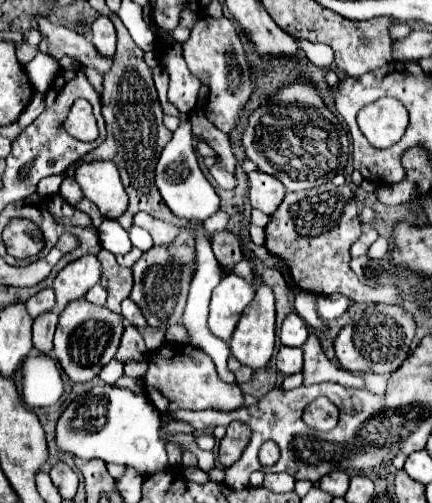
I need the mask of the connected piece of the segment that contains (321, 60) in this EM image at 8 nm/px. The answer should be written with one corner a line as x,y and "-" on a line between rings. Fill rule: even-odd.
297,38
297,46
317,66
327,68
327,66
333,64
333,50
327,44
313,44
313,42
307,42
303,38

